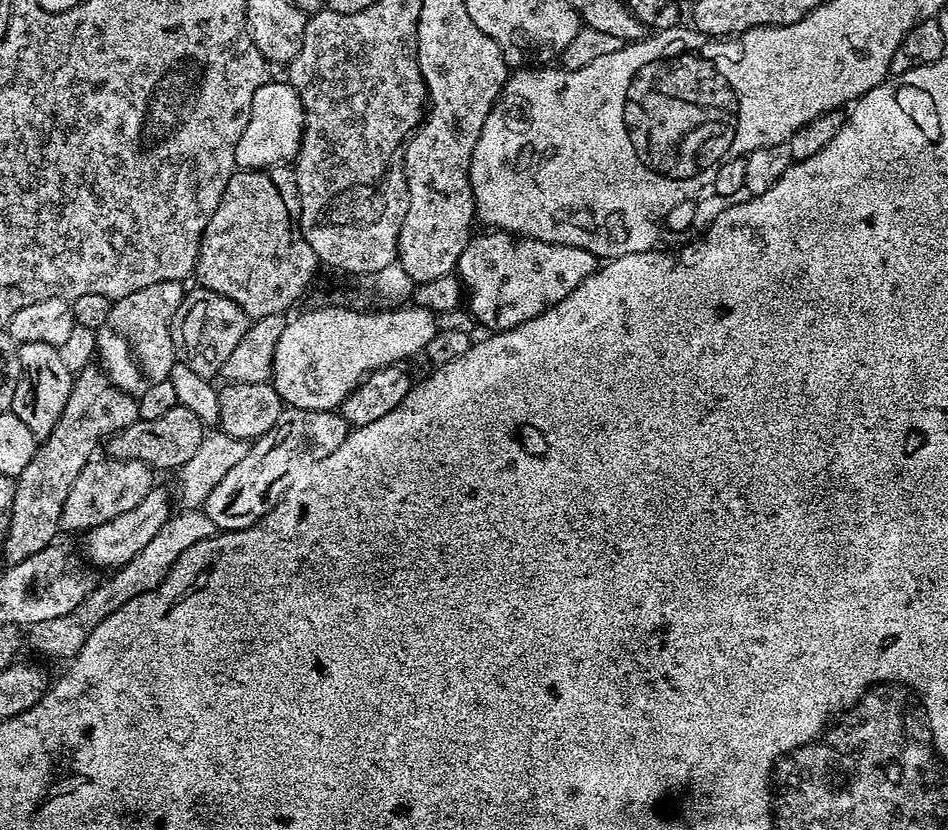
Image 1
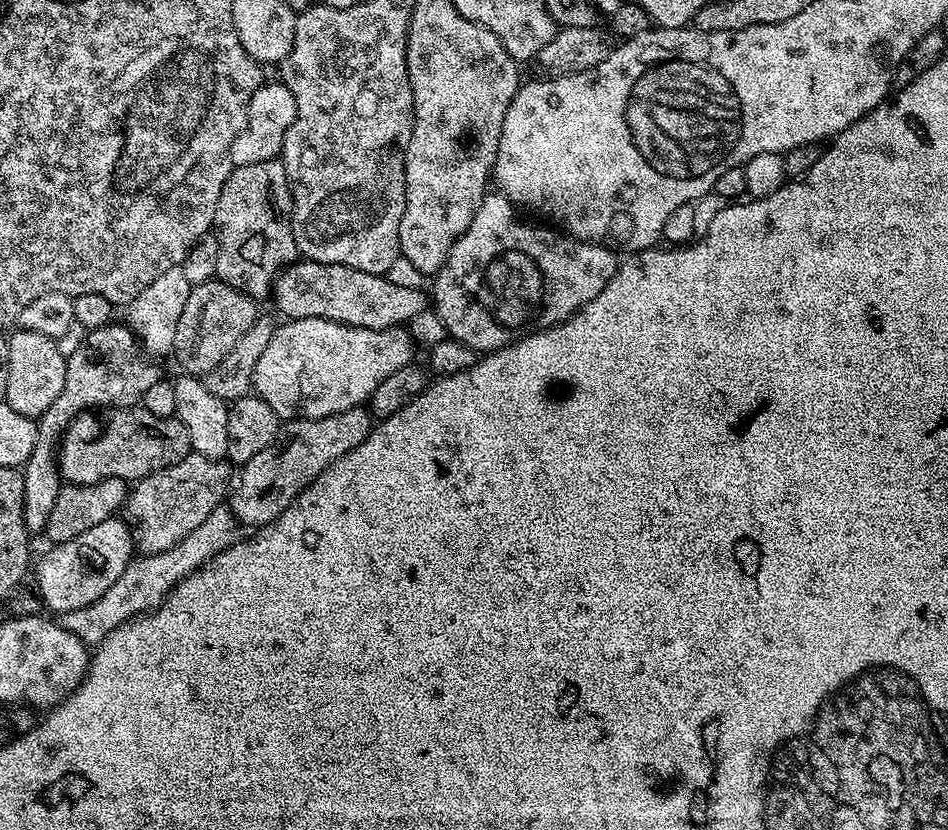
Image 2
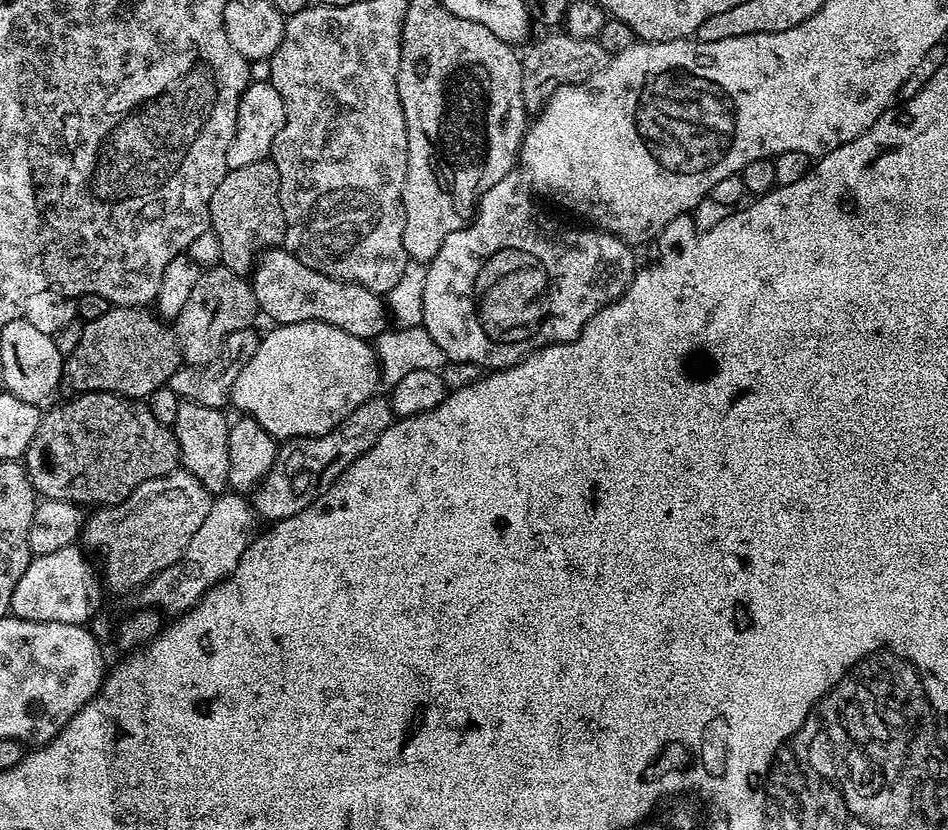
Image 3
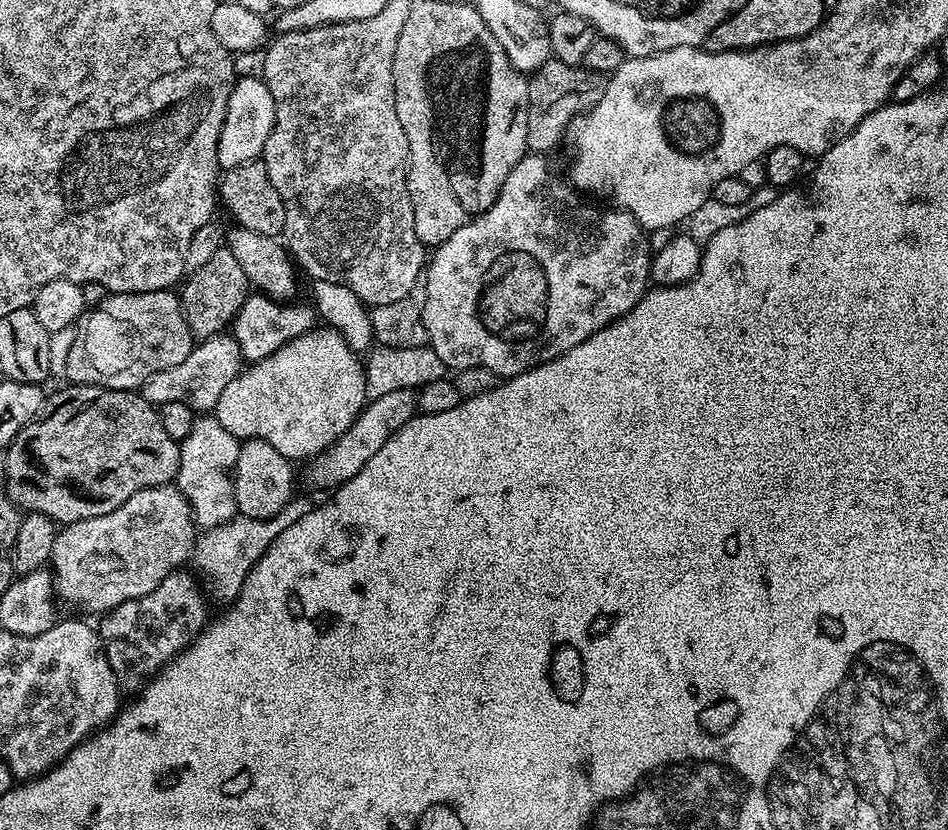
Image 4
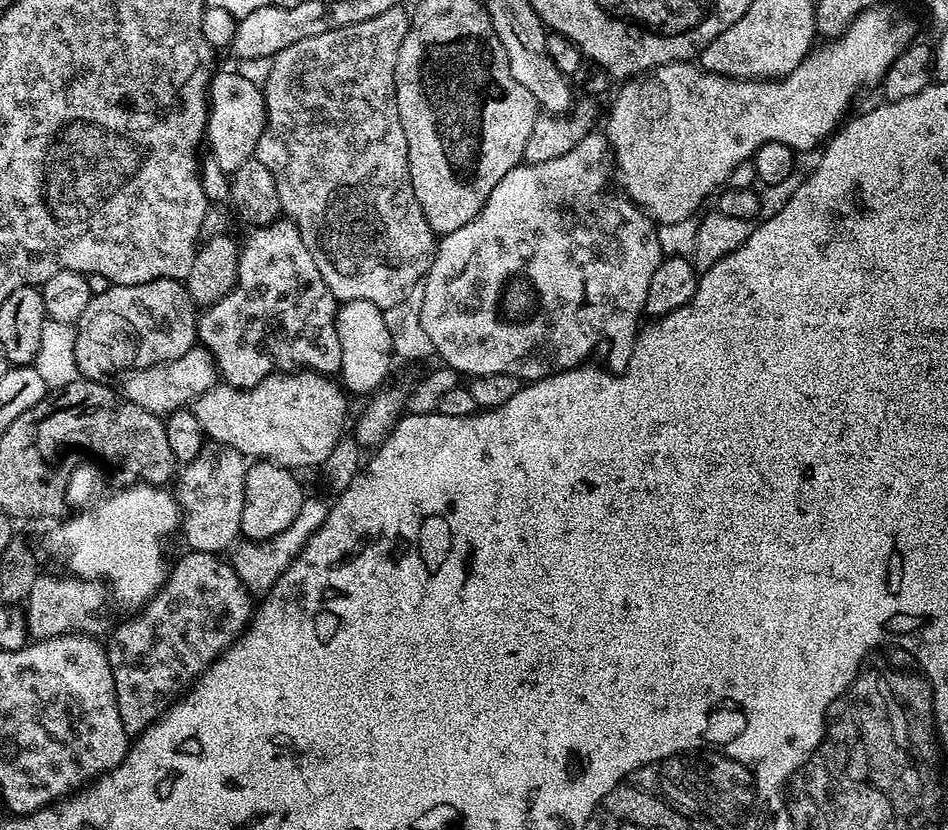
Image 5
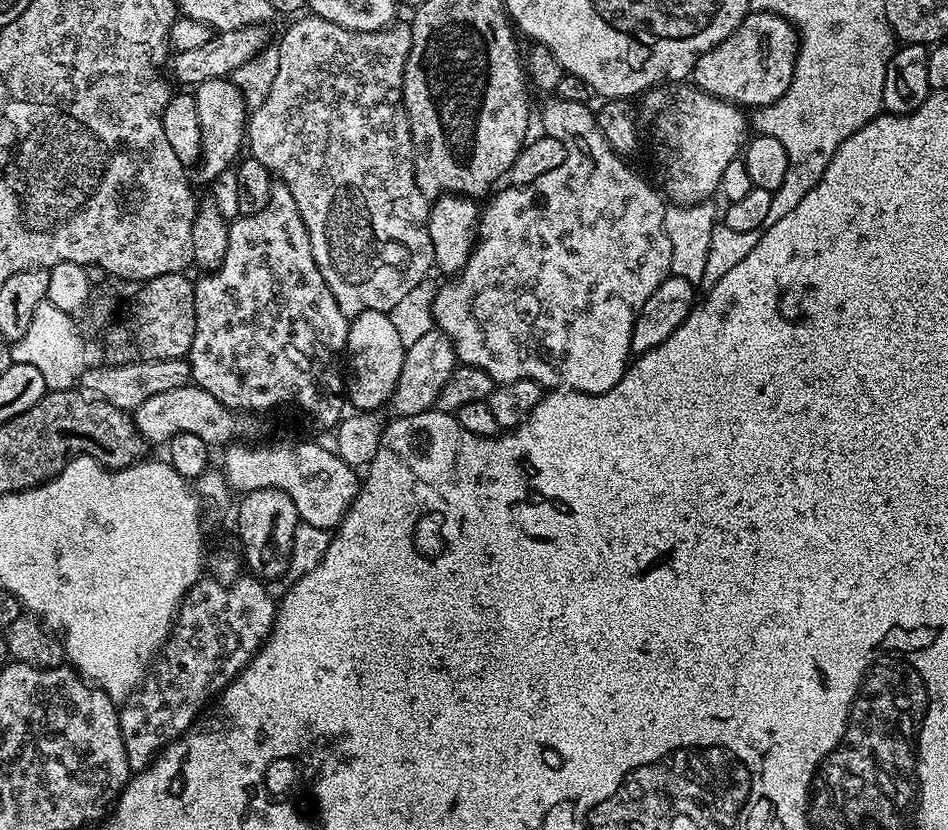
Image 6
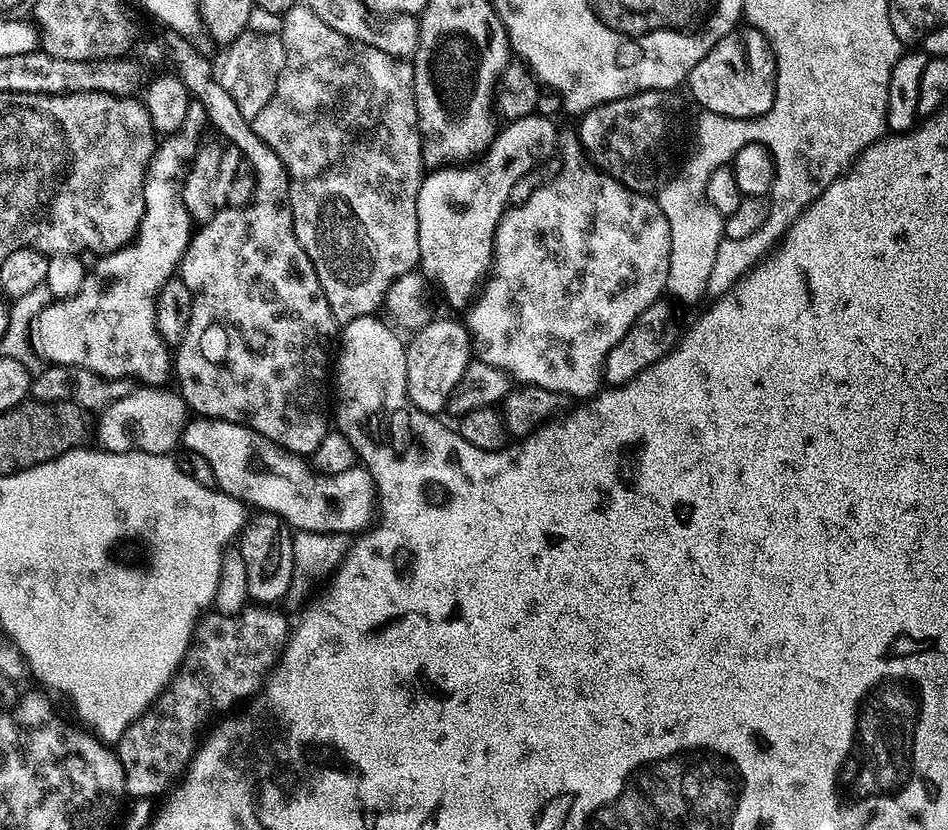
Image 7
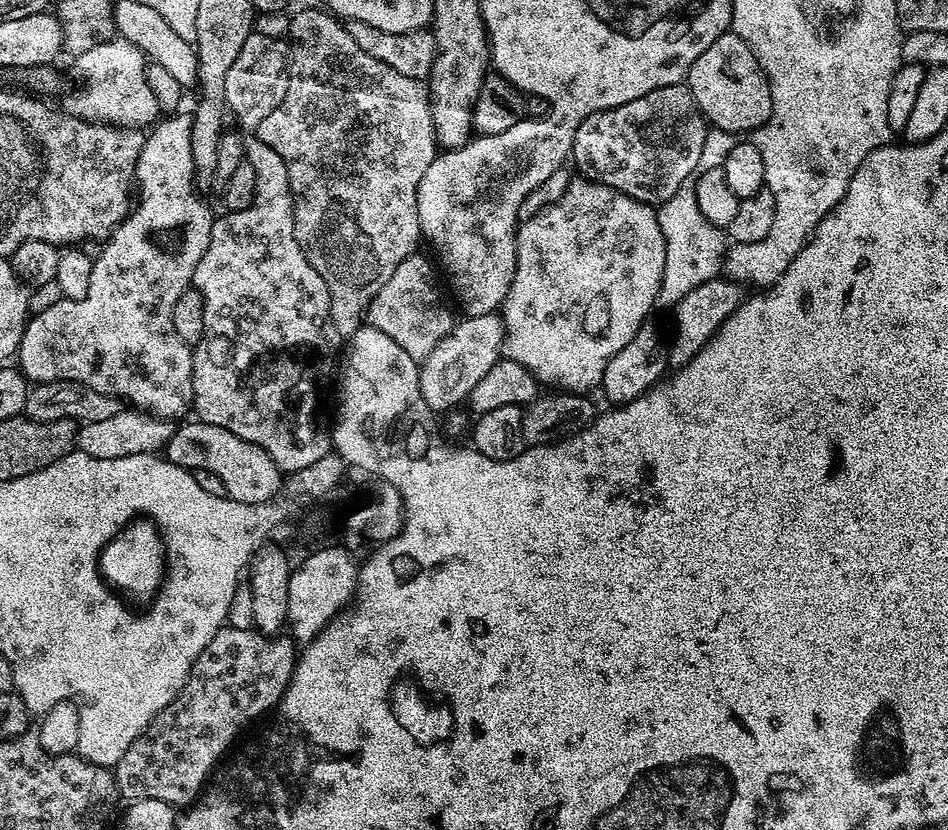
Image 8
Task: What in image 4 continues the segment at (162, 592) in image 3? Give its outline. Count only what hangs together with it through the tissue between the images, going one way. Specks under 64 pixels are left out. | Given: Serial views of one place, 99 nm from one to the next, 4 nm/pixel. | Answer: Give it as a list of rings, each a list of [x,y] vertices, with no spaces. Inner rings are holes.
[[[296,498],[277,516],[269,520],[255,520],[237,514],[225,524],[201,531],[195,537],[195,548],[192,549],[190,560],[192,564],[196,563],[195,571],[197,573],[200,571],[199,575],[206,581],[207,591],[213,597],[216,595],[218,599],[224,600],[223,602],[235,600],[250,570],[260,561],[264,551],[276,541],[278,534],[282,534],[282,530],[286,530],[286,526],[298,522],[298,518],[302,518],[302,514],[306,514],[309,507],[309,501]],[[206,579],[208,579],[208,584]]]

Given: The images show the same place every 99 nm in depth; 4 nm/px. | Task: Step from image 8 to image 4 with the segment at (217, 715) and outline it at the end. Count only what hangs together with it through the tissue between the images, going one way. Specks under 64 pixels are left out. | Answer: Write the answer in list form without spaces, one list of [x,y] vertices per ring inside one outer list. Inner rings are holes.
[[[186,571],[170,573],[150,594],[124,602],[103,614],[102,622],[98,624],[100,641],[104,643],[104,653],[110,662],[110,670],[114,670],[116,683],[125,693],[139,693],[160,669],[184,651],[203,628],[208,627],[209,597],[201,581],[192,580],[193,573]]]

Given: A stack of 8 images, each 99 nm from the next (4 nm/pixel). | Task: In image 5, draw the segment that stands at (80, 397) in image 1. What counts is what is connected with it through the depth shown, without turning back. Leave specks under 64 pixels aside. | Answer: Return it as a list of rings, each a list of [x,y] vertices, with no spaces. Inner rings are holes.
[[[158,278],[141,284],[113,284],[110,290],[90,298],[86,310],[82,310],[82,318],[76,321],[74,327],[74,362],[79,375],[86,380],[104,382],[112,378],[108,376],[119,377],[133,368],[165,364],[174,358],[182,358],[186,350],[197,347],[198,305],[192,300],[186,284],[179,280]]]

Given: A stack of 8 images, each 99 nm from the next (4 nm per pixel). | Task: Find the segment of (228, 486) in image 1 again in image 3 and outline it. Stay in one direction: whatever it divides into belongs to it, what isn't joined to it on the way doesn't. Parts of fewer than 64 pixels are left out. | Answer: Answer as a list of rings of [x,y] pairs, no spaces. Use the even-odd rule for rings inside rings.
[[[377,394],[371,396],[366,402],[362,402],[362,406],[358,406],[358,410],[354,410],[337,428],[326,434],[321,436],[298,436],[295,440],[283,441],[276,453],[274,466],[264,475],[255,492],[251,493],[250,503],[257,517],[264,519],[265,516],[268,522],[275,522],[285,520],[302,510],[306,510],[306,506],[310,506],[310,502],[317,500],[339,476],[344,475],[344,471],[359,456],[366,454],[366,450],[370,450],[370,446],[374,446],[376,439],[394,423],[392,405],[385,397],[383,400],[382,396]]]

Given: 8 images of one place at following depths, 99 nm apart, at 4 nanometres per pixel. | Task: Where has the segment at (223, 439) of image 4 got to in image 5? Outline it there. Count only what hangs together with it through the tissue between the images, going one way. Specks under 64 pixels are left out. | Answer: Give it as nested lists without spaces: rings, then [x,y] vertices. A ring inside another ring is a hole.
[[[207,441],[198,457],[177,473],[174,495],[181,510],[180,530],[191,551],[220,554],[237,543],[245,506],[247,465],[246,458],[233,447]]]

